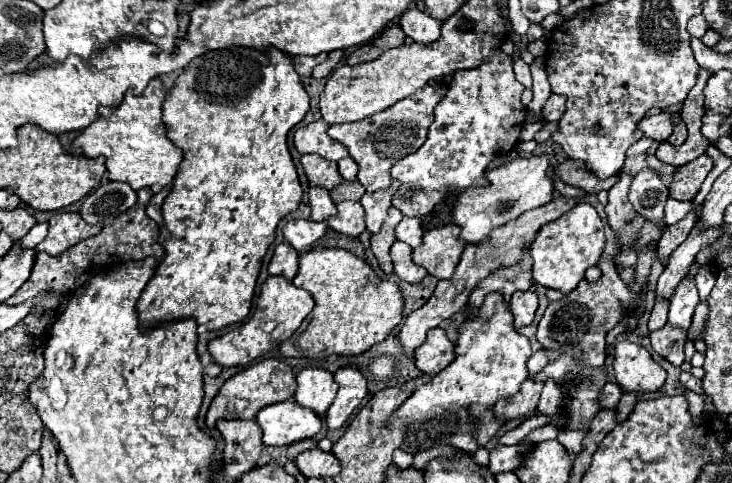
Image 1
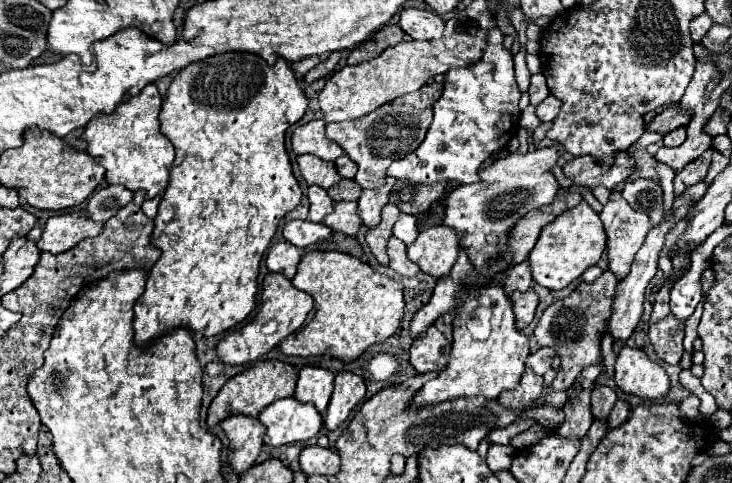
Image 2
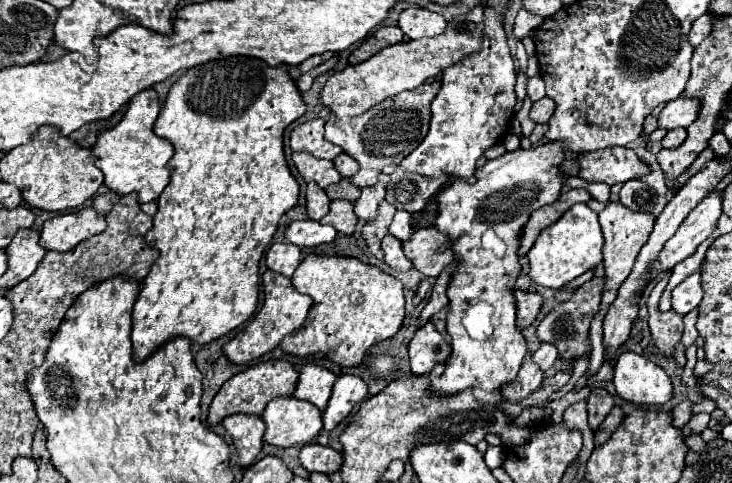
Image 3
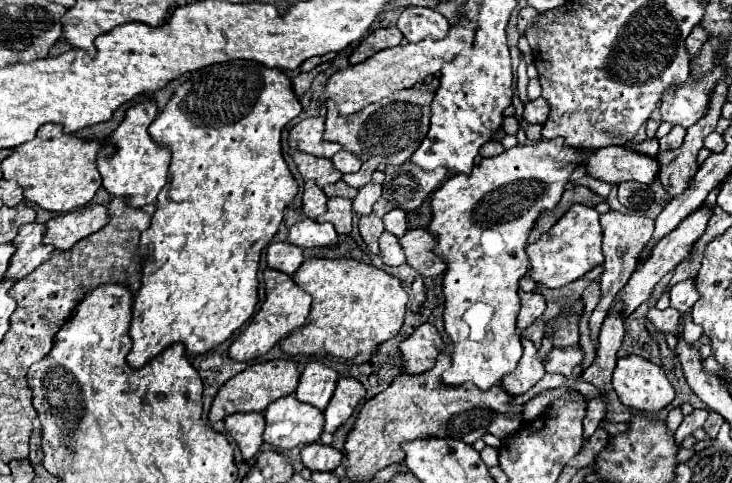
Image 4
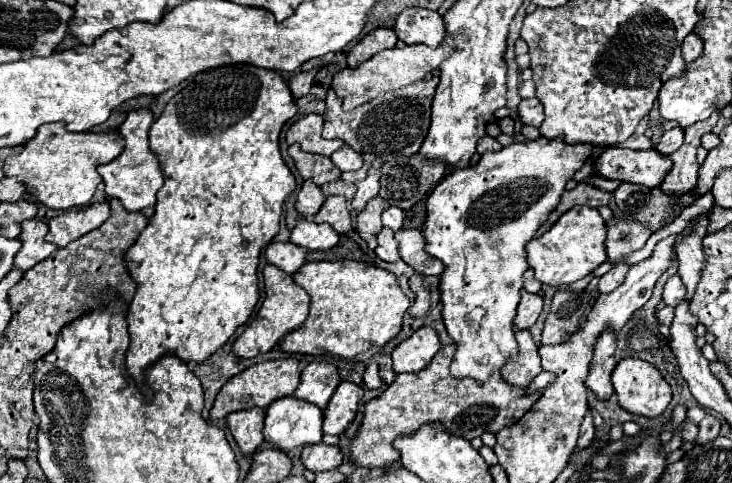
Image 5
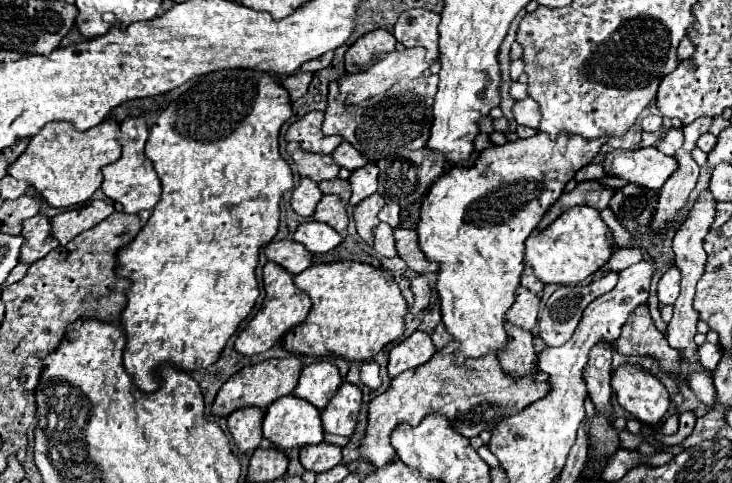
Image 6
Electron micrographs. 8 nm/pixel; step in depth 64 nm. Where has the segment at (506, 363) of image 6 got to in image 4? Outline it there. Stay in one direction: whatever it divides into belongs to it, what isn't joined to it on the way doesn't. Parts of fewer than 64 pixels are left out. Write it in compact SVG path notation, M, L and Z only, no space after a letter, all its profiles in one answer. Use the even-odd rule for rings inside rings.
M520 336L520 340L522 340L524 354L522 354L516 370L502 378L502 386L514 396L524 394L526 390L530 390L544 376L544 364L538 358L538 350L534 348L534 344L528 338Z

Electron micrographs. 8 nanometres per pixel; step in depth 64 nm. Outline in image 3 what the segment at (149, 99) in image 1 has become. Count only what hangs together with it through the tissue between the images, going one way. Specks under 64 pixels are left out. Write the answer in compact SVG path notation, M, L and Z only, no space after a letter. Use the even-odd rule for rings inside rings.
M154 88L140 92L128 104L128 110L120 120L120 124L110 130L102 130L98 136L98 142L92 148L98 168L104 174L104 184L120 196L136 192L140 204L154 202L170 182L168 160L172 158L174 148L170 142L164 142L152 132L158 112L160 112L160 104Z

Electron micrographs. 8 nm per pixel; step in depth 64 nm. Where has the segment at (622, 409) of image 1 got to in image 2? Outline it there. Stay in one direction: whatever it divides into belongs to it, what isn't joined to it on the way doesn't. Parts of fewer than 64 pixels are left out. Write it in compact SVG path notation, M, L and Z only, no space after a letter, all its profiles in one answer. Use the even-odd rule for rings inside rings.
M618 400L618 402L614 404L614 408L612 408L610 416L608 416L608 432L610 432L610 430L614 430L614 428L618 428L618 426L628 418L628 414L630 414L628 404L626 404L626 402L622 402L622 400Z

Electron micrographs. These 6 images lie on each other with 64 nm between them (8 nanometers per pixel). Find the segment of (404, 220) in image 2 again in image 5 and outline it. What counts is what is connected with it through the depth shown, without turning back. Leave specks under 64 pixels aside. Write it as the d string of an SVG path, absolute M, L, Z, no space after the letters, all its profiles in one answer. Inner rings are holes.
M390 206L390 208L384 210L384 214L382 214L382 224L384 226L398 232L402 228L402 222L404 222L404 214L402 214L402 210L398 206Z

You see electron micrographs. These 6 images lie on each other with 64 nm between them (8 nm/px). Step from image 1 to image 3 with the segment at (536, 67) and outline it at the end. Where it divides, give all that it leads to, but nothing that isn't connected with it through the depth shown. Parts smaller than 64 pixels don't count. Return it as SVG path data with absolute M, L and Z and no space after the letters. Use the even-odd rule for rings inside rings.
M534 76L534 78L530 78L528 80L528 98L532 100L532 102L536 102L536 100L540 100L540 98L544 98L546 94L544 94L544 80L540 78L540 76Z

